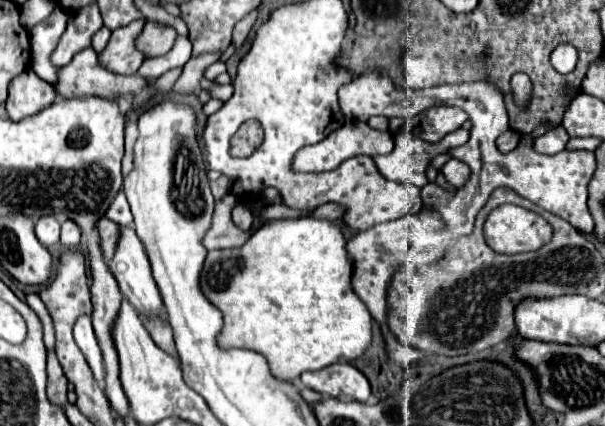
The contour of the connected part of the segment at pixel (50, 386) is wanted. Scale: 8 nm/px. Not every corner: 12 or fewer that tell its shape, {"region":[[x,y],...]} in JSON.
{"region":[[47,349],[47,397],[65,407],[67,379]]}

